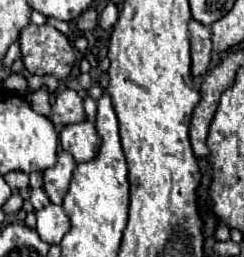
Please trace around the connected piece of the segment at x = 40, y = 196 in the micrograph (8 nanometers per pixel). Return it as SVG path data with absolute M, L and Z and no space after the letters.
M30 190L30 202L32 202L32 206L34 206L34 210L40 210L40 208L44 208L44 206L48 206L50 204L50 200L48 200L48 196L46 196L46 192L44 190Z

